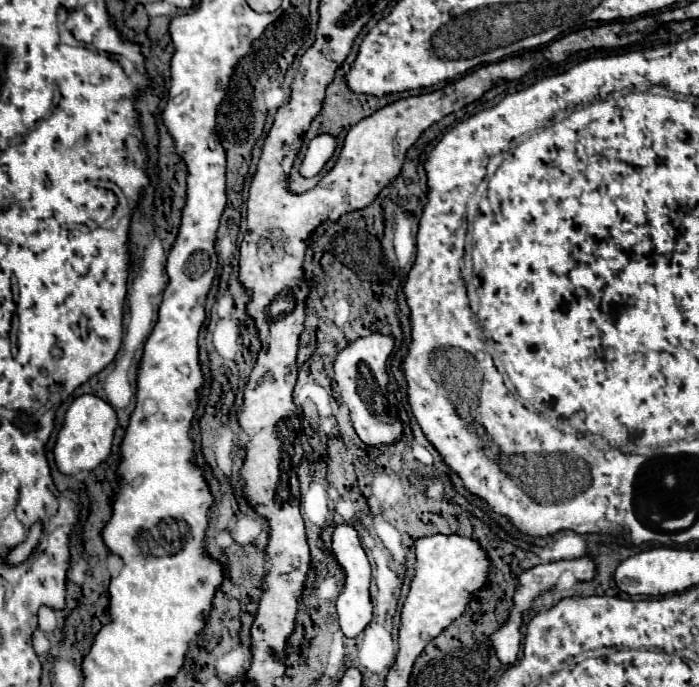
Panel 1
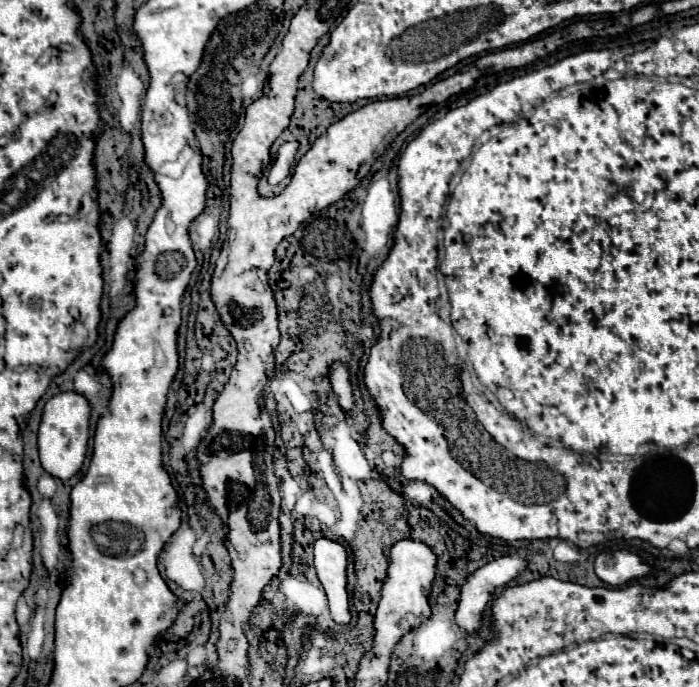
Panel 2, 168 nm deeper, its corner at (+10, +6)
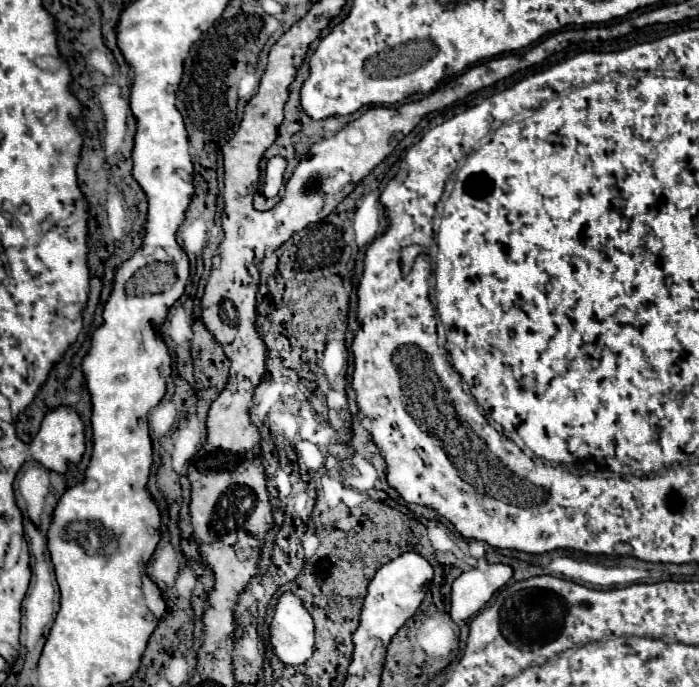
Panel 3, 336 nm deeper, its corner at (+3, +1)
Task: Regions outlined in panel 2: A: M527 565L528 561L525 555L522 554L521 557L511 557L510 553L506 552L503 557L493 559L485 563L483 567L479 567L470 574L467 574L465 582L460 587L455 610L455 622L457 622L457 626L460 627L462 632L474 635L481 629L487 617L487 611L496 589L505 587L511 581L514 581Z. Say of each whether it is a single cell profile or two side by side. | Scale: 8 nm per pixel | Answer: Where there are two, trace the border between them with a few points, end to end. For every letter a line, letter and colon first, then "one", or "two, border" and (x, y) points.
A: one

